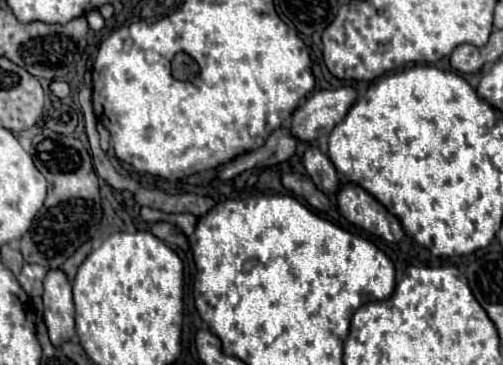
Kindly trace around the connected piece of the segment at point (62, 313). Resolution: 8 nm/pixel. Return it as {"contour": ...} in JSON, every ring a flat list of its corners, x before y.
{"contour":[[49,268,43,288,45,324,53,346,59,346,63,340,69,340,75,334,71,282,61,268]]}

